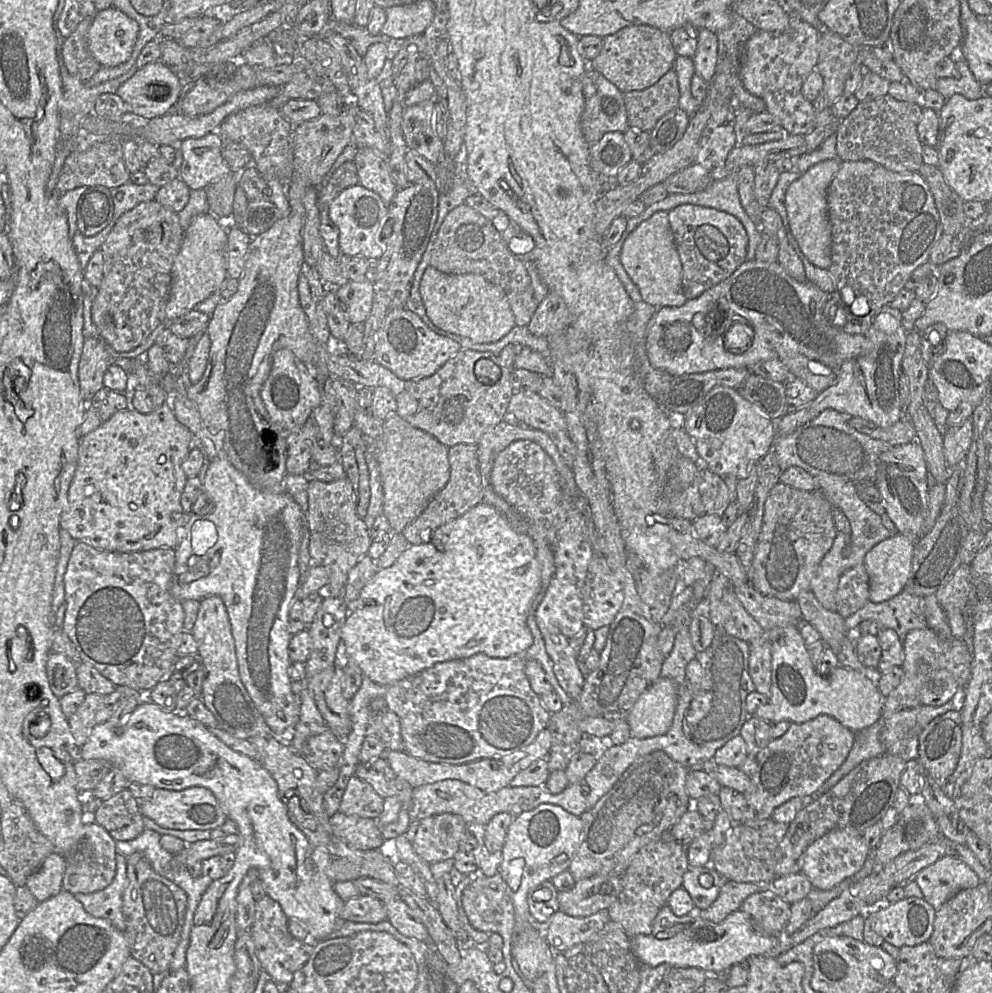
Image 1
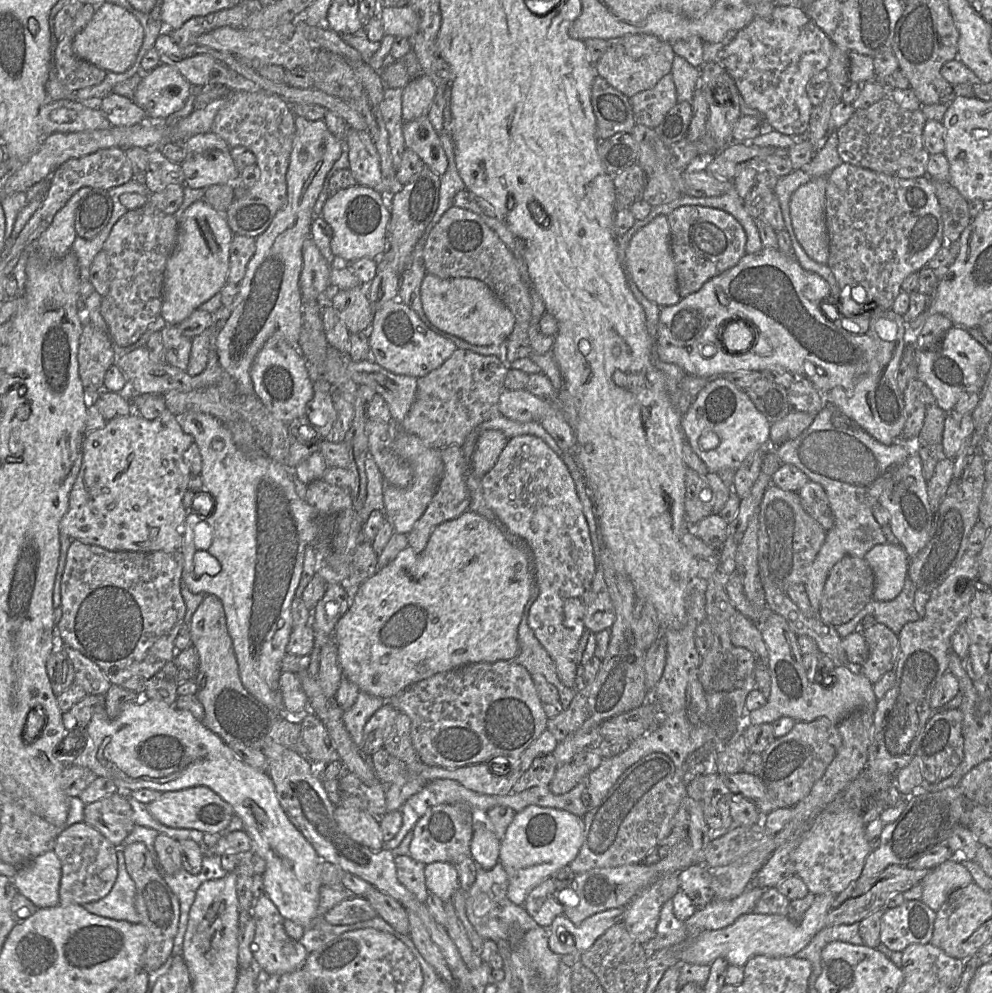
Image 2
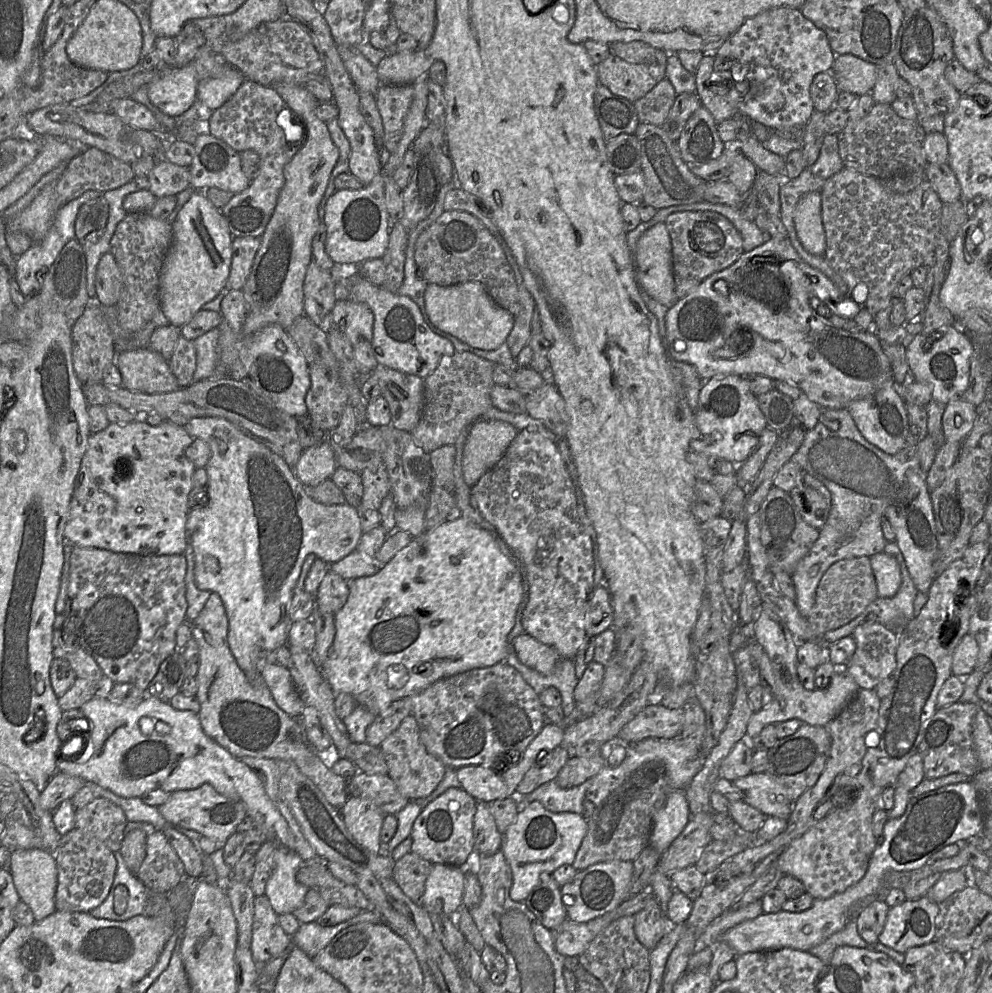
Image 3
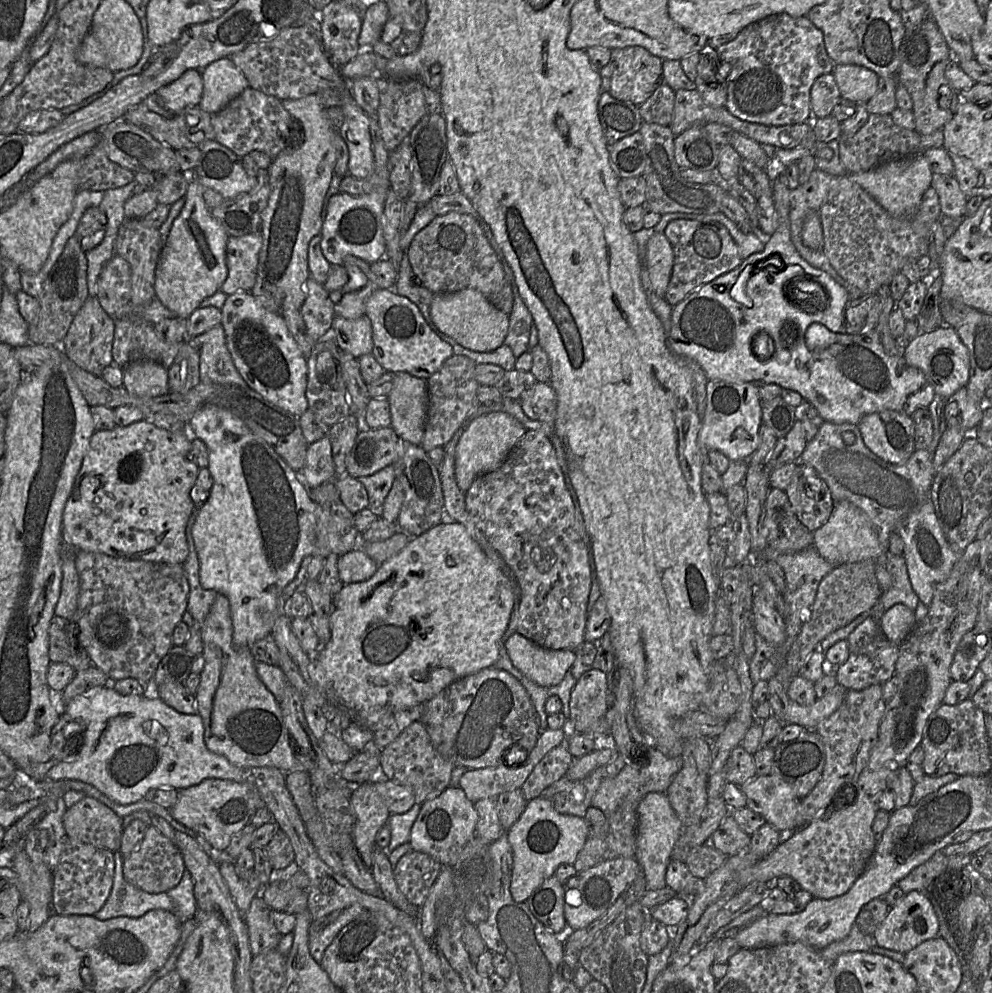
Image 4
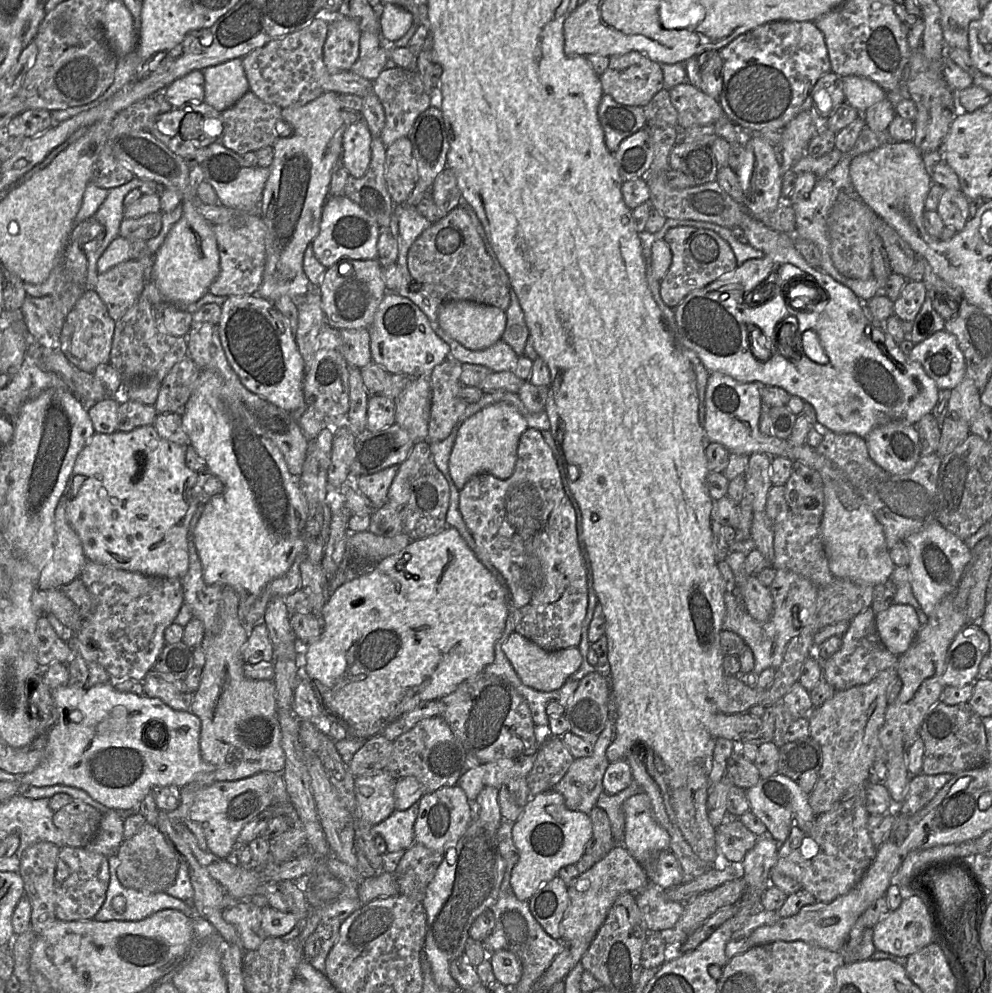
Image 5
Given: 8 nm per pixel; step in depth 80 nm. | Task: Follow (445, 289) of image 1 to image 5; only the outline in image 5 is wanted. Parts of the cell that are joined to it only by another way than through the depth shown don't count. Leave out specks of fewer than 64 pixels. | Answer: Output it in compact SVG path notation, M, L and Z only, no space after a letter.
M470 301L443 302L438 311L440 327L470 350L484 350L502 339L505 311Z

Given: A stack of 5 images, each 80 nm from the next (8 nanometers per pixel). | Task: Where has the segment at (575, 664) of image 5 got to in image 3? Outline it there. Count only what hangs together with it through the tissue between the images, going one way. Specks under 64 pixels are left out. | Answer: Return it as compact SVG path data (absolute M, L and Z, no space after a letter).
M526 633L514 638L513 648L522 664L543 675L552 673L557 661L562 659L556 650L540 643Z

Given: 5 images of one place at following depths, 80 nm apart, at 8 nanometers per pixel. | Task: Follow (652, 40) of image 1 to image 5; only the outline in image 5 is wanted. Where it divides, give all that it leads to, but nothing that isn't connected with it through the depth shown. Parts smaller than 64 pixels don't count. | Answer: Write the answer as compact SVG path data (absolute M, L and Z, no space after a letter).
M637 51L611 56L610 63L600 75L603 93L610 95L617 103L627 106L647 105L653 96L665 88L661 64L650 60Z

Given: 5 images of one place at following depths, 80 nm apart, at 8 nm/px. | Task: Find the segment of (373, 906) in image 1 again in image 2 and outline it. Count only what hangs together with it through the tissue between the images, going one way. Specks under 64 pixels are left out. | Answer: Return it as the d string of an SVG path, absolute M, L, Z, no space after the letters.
M349 897L327 911L323 918L332 925L348 925L367 921L378 914L365 897Z

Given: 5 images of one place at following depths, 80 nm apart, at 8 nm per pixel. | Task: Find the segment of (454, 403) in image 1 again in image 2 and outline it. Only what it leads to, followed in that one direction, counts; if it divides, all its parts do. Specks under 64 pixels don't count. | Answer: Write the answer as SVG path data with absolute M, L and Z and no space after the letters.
M457 349L438 369L418 378L415 400L402 423L398 425L406 432L418 436L431 448L441 450L452 445L462 447L476 426L502 415L499 400L505 390L507 372L508 368L494 355L484 356L470 350Z

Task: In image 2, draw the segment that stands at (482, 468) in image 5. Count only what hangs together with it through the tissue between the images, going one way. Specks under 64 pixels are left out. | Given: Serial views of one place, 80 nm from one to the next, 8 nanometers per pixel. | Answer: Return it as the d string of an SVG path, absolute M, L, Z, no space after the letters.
M486 430L478 438L472 462L473 470L483 478L496 464L509 438L499 430Z

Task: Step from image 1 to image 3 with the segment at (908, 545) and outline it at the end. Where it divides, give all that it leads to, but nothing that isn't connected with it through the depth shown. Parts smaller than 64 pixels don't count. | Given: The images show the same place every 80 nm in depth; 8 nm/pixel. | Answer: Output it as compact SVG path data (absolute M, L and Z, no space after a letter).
M883 551L870 556L870 563L876 579L878 597L895 596L902 580L897 560Z

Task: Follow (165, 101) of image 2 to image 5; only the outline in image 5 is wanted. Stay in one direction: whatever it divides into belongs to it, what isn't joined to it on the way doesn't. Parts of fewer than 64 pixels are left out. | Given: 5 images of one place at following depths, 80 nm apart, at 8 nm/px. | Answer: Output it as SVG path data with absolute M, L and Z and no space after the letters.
M194 70L175 80L162 91L166 101L173 108L187 103L201 103L205 99L205 79L202 70Z

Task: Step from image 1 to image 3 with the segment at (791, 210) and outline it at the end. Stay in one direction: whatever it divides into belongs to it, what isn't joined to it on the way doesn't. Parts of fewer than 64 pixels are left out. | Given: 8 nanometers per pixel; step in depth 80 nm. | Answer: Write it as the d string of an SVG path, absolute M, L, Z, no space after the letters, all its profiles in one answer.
M821 192L804 195L795 207L793 220L802 247L810 254L824 256L826 237L821 216Z

